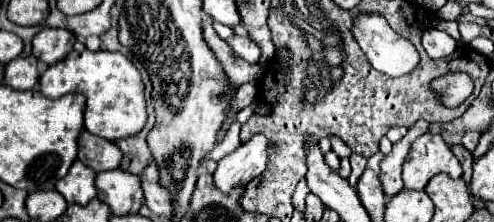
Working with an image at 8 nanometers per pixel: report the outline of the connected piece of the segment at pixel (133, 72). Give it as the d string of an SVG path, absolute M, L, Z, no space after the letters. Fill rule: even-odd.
M69 52L39 76L39 92L47 98L61 98L69 92L83 94L87 98L85 130L111 142L141 132L147 120L141 74L121 52Z

